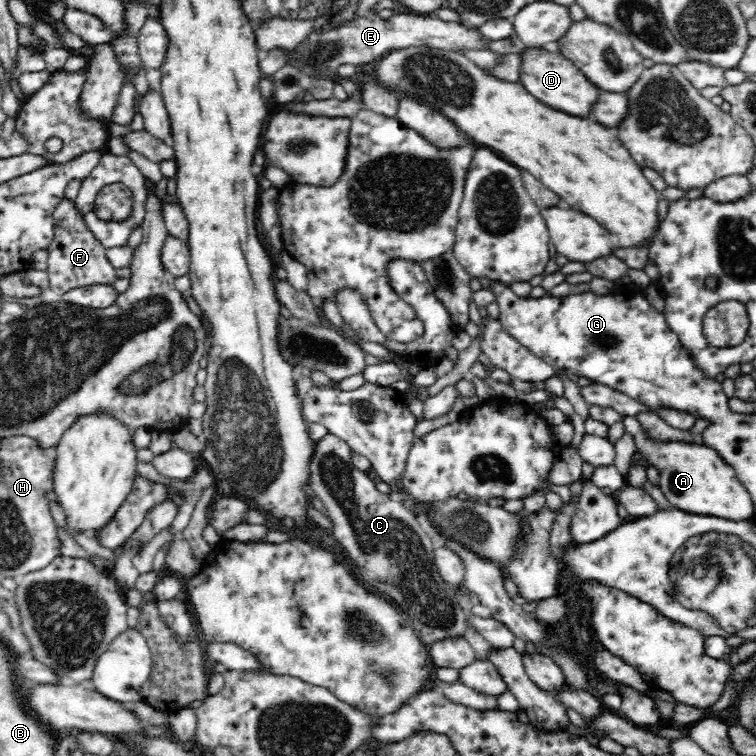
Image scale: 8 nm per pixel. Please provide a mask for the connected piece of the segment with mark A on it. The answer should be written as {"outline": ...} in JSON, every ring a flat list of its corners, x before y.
{"outline":[[623,415,626,433,635,437,637,451,644,454,649,465,660,471,659,487,668,503,689,514,714,516,728,521,750,521,755,516,755,503,736,472,718,455,718,452,697,444,682,444,677,441,656,443,642,431,636,417]]}

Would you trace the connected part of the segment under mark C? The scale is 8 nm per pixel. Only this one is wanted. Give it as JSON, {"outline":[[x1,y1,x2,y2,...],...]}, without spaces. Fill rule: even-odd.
{"outline":[[330,432,326,433,325,436,322,436,318,442,315,442,314,454,312,458,310,458,310,480,309,480,309,490,312,494,316,495,318,499,324,503,324,508,332,520,332,532,333,537,344,546,344,548,348,551,348,554,352,560,354,560,354,564,358,568,360,568,360,573,362,573,362,578,360,578,360,583,364,585,369,591,372,590,376,596,383,598,384,600,392,600,394,602,394,606,398,604,398,608,404,612,404,616,408,619,410,624,413,626,413,629,417,632,417,635,421,638,421,641,429,646,431,643,436,643,439,640,451,637,451,636,462,636,464,634,464,630,466,628,467,623,467,611,460,607,460,598,462,590,459,587,452,586,445,582,438,573,434,562,434,548,432,547,432,543,430,543,430,538,426,535,424,531,424,527,418,521,418,516,414,513,413,510,410,510,405,504,402,502,395,502,390,499,388,494,378,492,375,487,374,482,370,480,370,478,364,474,362,471,357,471,353,469,352,463,350,463,351,449,349,445,344,441,339,439,338,436,332,434]]}

